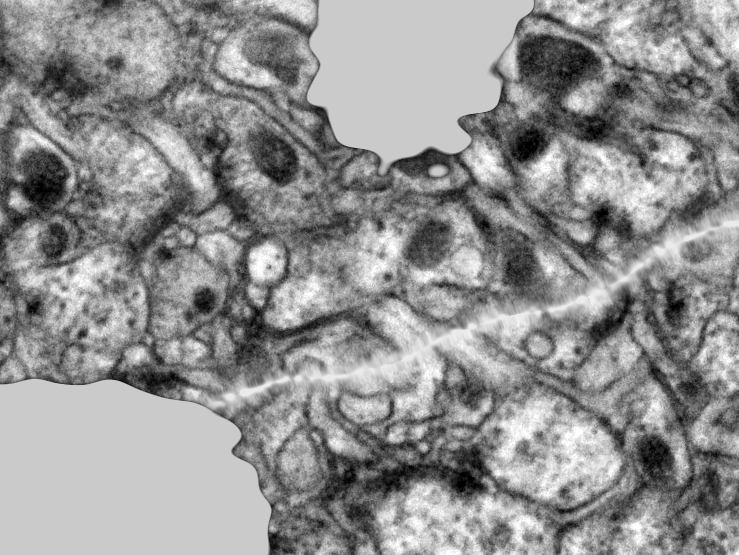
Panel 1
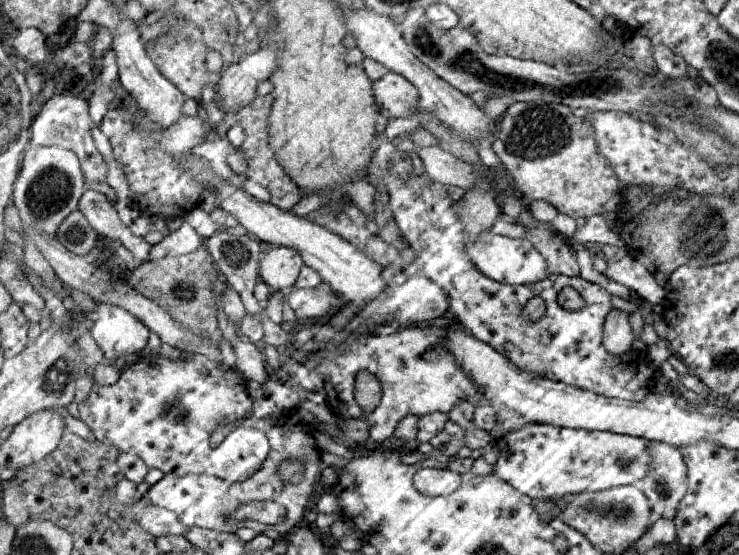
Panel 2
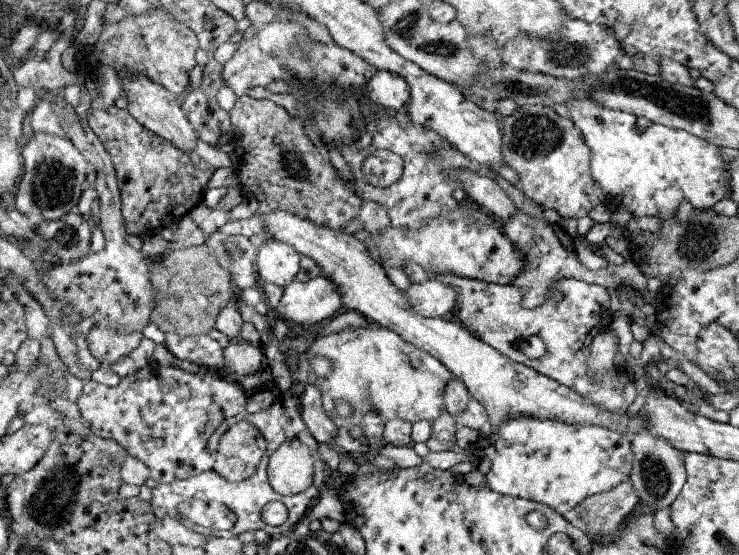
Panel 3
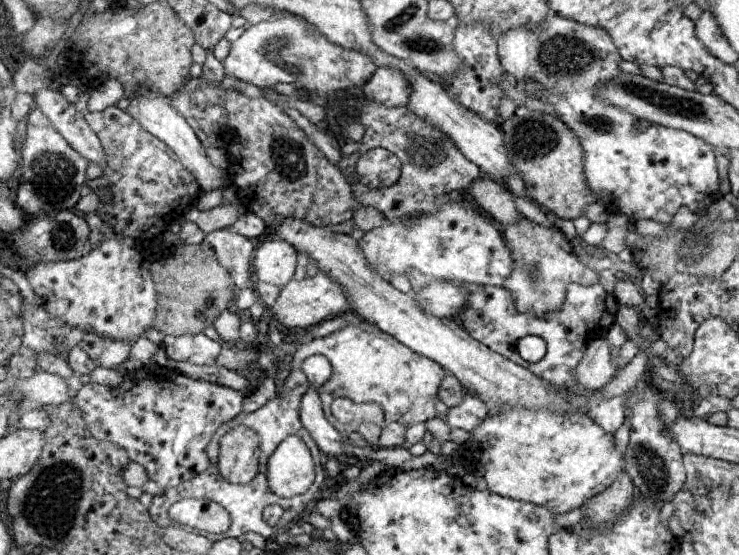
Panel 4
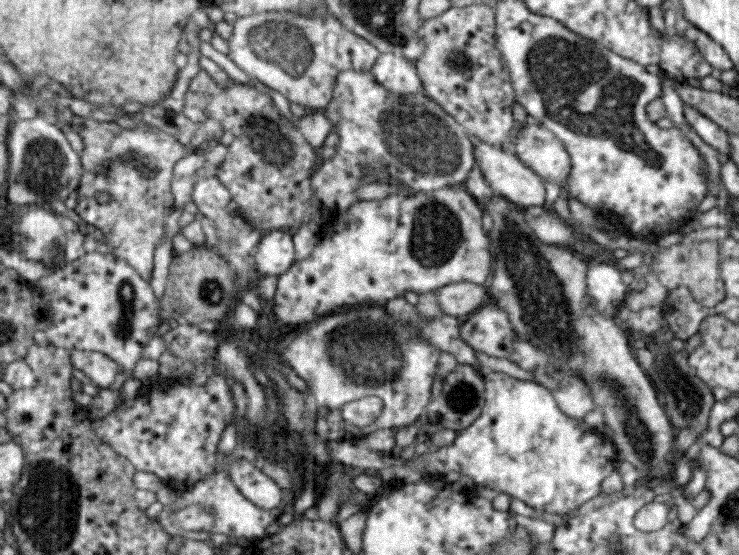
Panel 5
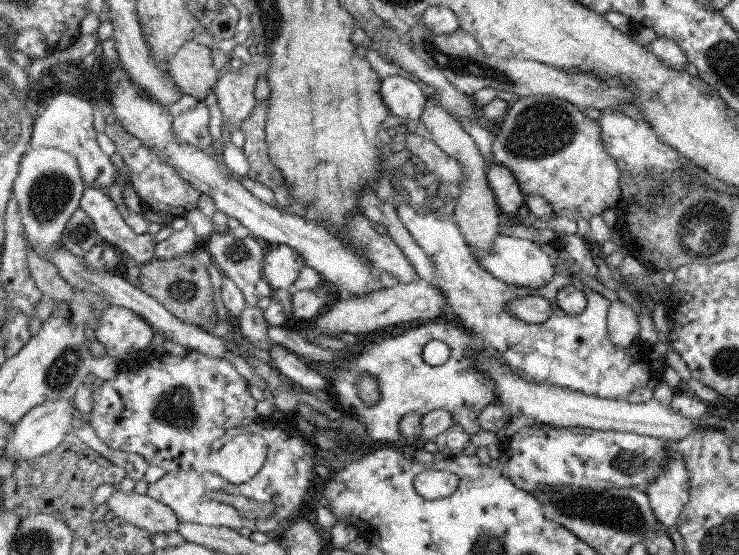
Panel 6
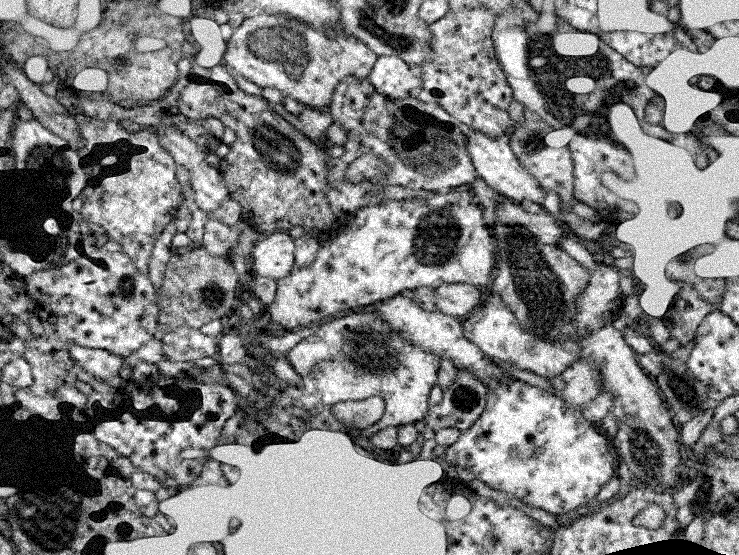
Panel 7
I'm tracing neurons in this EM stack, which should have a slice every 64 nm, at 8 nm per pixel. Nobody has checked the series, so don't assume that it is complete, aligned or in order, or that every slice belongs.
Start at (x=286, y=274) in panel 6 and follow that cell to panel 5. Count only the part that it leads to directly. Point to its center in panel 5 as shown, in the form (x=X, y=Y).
(x=276, y=255)

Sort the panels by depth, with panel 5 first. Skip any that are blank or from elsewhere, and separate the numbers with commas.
5, 7, 1, 4, 3, 2, 6

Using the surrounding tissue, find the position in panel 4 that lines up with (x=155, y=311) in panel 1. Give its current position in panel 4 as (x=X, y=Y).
(x=163, y=308)

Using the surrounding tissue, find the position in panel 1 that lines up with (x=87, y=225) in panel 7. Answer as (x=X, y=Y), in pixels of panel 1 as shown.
(x=79, y=228)

